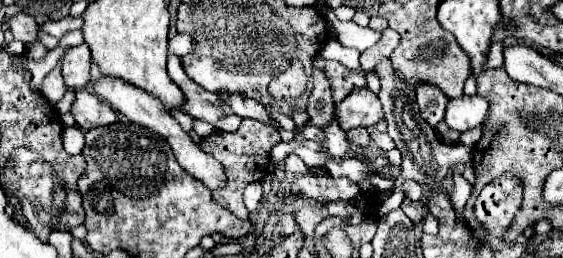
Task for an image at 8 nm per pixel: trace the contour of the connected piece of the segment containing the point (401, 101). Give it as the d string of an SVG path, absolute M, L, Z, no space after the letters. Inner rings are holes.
M389 58L381 60L379 68L375 68L375 72L381 80L381 90L377 96L383 104L383 112L385 112L385 120L387 120L387 134L393 138L393 142L403 158L401 174L395 180L392 195L377 205L378 216L383 217L400 207L404 199L402 184L405 180L415 180L417 184L421 184L427 190L439 188L453 164L465 164L471 160L471 146L465 146L465 144L449 144L447 146L437 138L435 130L431 126L427 126L427 122L419 116L419 108L415 108L415 88L411 88L411 84L403 84L403 80L399 80L399 76L395 76L395 72L391 72Z

